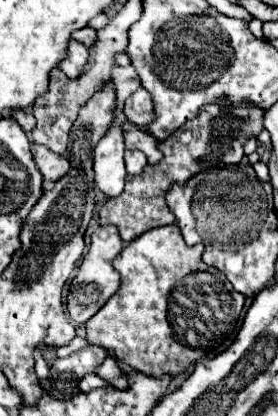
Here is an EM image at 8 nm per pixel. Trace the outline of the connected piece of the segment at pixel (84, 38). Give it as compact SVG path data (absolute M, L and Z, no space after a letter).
M81 28L81 30L77 30L73 36L71 36L73 40L77 40L77 42L81 42L81 44L85 44L85 46L91 46L93 42L95 42L95 38L97 38L97 30L93 30L93 28Z

